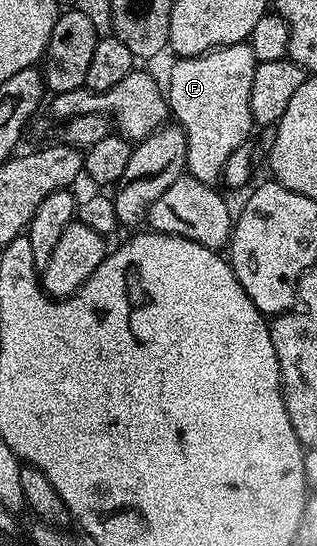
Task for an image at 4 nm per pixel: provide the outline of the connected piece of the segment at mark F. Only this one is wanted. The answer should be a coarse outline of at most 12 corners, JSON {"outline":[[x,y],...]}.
{"outline":[[250,43],[174,62],[186,171],[218,185],[253,136]]}

